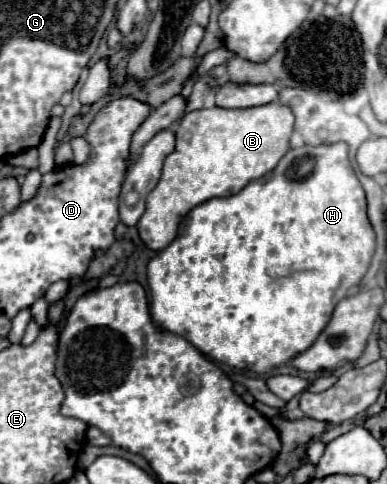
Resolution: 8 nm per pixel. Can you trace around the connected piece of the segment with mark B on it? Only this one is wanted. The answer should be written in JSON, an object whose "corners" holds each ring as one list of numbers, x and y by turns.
{"corners":[[268,103,268,105,252,107,252,109,212,107,212,109,198,109,192,113,186,113,180,119,176,129,176,149,164,159,160,181,146,197,146,211,136,225,144,245,152,251,162,251,176,237,180,219,188,215,196,205,214,197,236,195,250,181,270,173,278,165,278,161,284,157,284,153,290,149,288,139,292,135,292,127,294,127,292,111,278,103]]}

